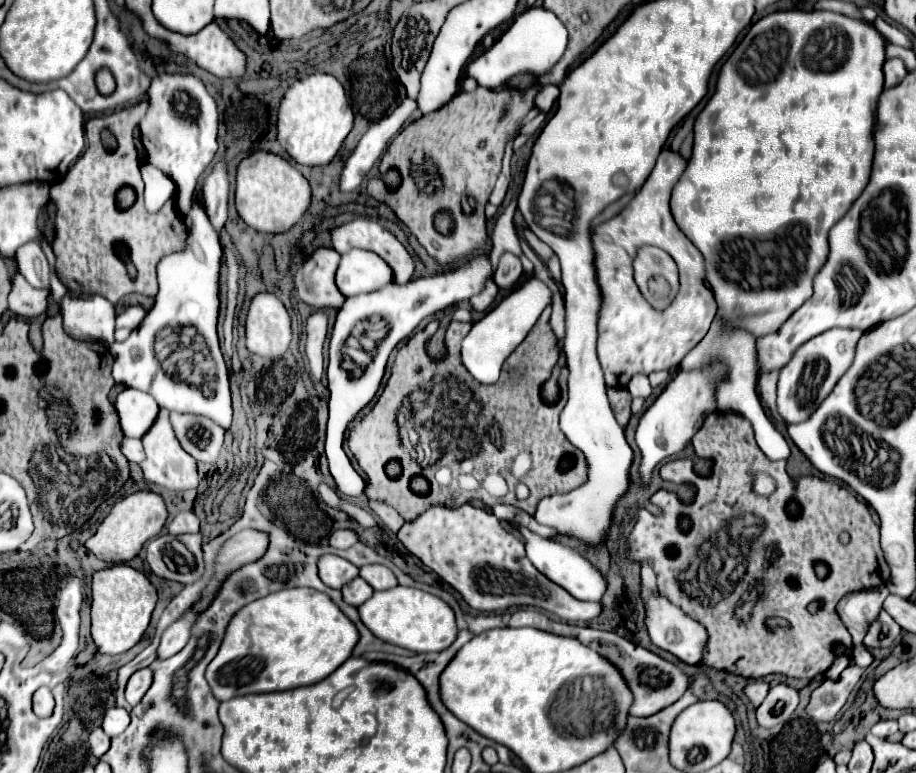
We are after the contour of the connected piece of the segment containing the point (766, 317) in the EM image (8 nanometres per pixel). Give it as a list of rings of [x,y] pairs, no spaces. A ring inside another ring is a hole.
[[[784,10],[774,12],[752,24],[748,34],[724,62],[718,74],[716,92],[698,114],[694,124],[694,150],[688,168],[672,192],[672,214],[680,230],[698,246],[706,258],[708,284],[718,302],[718,314],[732,320],[732,324],[748,328],[756,338],[770,334],[788,320],[812,296],[812,280],[828,258],[828,232],[848,212],[852,202],[864,192],[874,158],[874,122],[878,98],[884,90],[884,62],[886,62],[886,36],[870,22],[856,20],[838,12],[814,10]]]

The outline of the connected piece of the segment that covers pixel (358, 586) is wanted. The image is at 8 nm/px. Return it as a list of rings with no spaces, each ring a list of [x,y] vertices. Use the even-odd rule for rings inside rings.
[[[356,578],[354,582],[348,582],[348,586],[342,588],[342,594],[344,594],[344,602],[352,606],[362,606],[368,598],[372,598],[374,590],[372,586],[368,586],[368,582],[362,582],[362,578]]]

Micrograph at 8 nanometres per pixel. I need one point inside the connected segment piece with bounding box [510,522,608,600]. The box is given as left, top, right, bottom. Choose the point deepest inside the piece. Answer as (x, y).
(562, 564)

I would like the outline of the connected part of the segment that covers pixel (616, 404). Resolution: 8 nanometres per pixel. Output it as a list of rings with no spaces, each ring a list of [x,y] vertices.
[[[608,388],[608,398],[610,398],[610,404],[612,404],[612,412],[616,416],[616,422],[626,428],[628,426],[628,420],[630,420],[630,392],[624,388]]]

